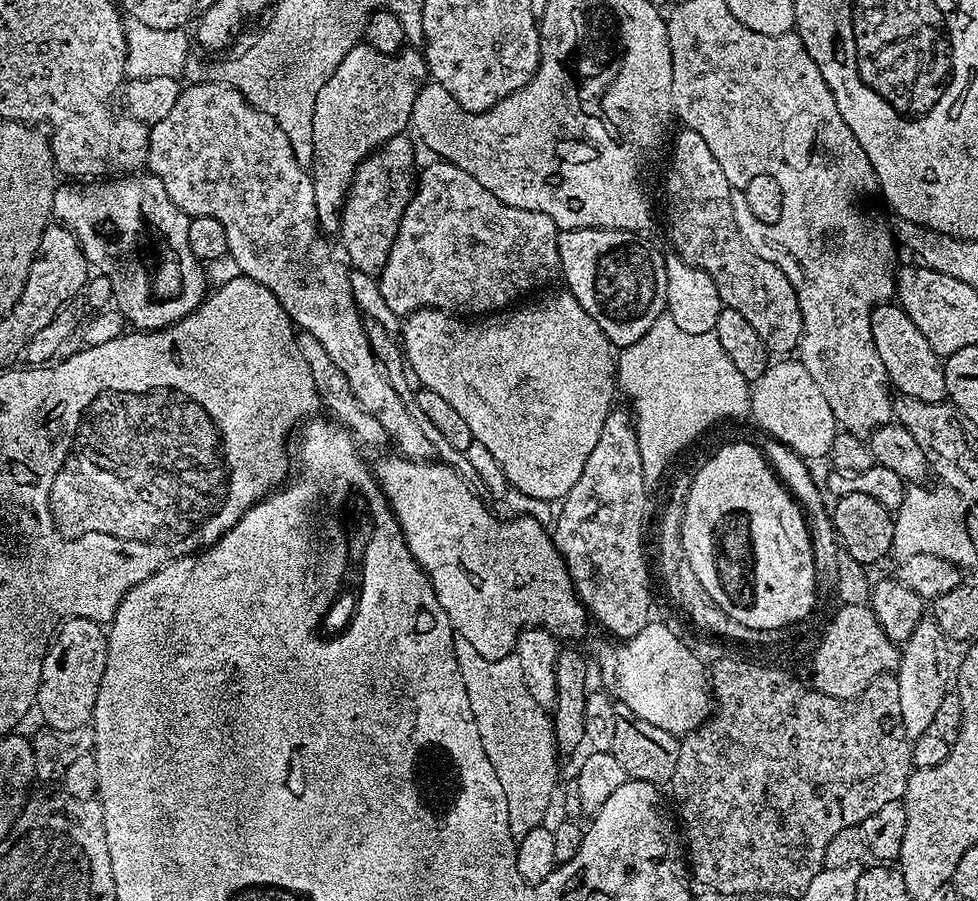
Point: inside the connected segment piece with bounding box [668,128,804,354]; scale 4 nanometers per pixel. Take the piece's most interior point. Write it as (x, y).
(700, 207)

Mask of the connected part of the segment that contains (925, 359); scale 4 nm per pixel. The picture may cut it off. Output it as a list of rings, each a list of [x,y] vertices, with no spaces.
[[[899,303],[877,304],[870,318],[870,334],[874,338],[874,347],[878,350],[878,358],[882,358],[882,366],[886,366],[889,385],[899,395],[918,398],[918,402],[927,404],[939,404],[947,397],[944,360],[932,349],[930,342],[926,342],[926,338],[922,338],[922,330],[918,330],[918,326],[914,326],[914,322],[910,322],[910,318]]]

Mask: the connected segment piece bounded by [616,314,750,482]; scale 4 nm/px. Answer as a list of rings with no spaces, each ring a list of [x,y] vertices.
[[[667,314],[659,316],[650,326],[650,330],[638,338],[629,348],[619,353],[616,362],[616,383],[619,391],[632,399],[630,405],[634,413],[638,450],[642,454],[644,479],[655,482],[664,472],[668,463],[675,461],[711,424],[719,420],[728,420],[731,416],[740,416],[750,408],[749,381],[734,370],[734,362],[726,358],[722,342],[718,342],[715,331],[706,334],[686,334]]]

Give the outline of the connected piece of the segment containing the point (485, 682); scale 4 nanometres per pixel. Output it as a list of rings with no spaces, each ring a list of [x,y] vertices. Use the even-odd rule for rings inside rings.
[[[454,635],[454,654],[458,658],[458,670],[462,670],[462,682],[466,682],[466,695],[470,697],[470,710],[474,710],[474,722],[478,726],[478,734],[482,734],[482,750],[486,750],[486,758],[490,758],[490,766],[494,766],[494,774],[498,774],[498,782],[502,782],[502,791],[506,794],[506,814],[510,822],[510,834],[517,838],[530,834],[530,830],[543,825],[546,810],[558,792],[558,782],[556,786],[558,749],[553,732],[553,717],[549,715],[545,708],[538,706],[538,702],[534,702],[534,697],[530,695],[530,690],[526,690],[526,678],[522,678],[522,666],[518,663],[515,654],[497,660],[482,658],[482,654],[478,654],[478,650],[474,650],[474,646],[470,646],[470,642],[466,642],[466,638],[457,635]]]

